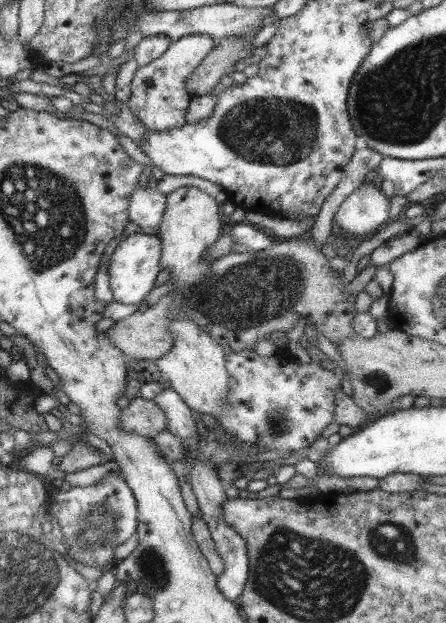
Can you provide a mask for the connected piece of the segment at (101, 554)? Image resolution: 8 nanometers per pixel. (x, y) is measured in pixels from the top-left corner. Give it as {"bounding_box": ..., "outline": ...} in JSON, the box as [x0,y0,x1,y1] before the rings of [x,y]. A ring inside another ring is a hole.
{"bounding_box":[46,474,137,568],"outline":[[[105,474],[92,486],[73,487],[66,493],[53,496],[46,507],[61,531],[61,556],[68,555],[69,562],[101,568],[113,560],[114,549],[133,536],[137,530],[137,504],[131,489],[120,474]]]}

